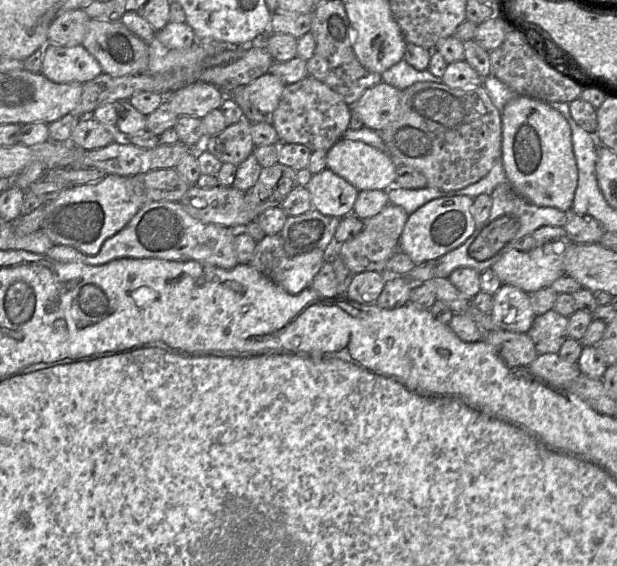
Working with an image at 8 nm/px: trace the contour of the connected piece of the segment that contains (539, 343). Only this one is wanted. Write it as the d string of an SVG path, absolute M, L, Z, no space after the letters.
M553 309L536 316L527 334L534 342L538 355L559 353L561 346L569 338L568 323L568 317Z

